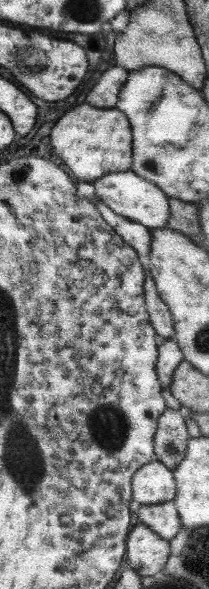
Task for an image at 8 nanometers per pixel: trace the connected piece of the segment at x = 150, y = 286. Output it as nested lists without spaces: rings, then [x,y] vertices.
[[[145,275],[145,306],[151,317],[151,325],[164,340],[172,339],[176,333],[175,321],[173,320],[171,309],[164,303],[160,296],[156,281],[151,275]]]

